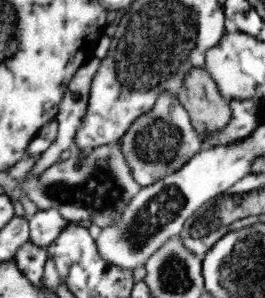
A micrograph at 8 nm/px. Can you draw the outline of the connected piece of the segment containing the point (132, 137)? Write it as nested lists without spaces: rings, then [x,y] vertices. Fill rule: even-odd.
[[[167,93],[159,95],[152,111],[133,122],[119,143],[134,180],[142,187],[152,185],[163,180],[167,174],[177,172],[204,147],[191,126],[191,119],[185,107],[179,103],[178,97],[169,97]]]

